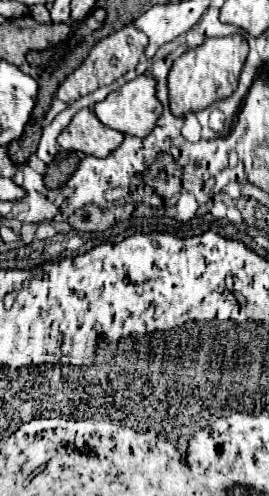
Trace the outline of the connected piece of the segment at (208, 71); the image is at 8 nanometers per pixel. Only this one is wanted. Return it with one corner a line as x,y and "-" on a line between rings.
224,36
224,38
208,38
202,46
188,50
182,54
168,74
170,88
170,110
174,116
186,116
190,112
198,112
208,108
216,100
224,100
232,96
236,90
244,60
248,56
248,42
244,36

